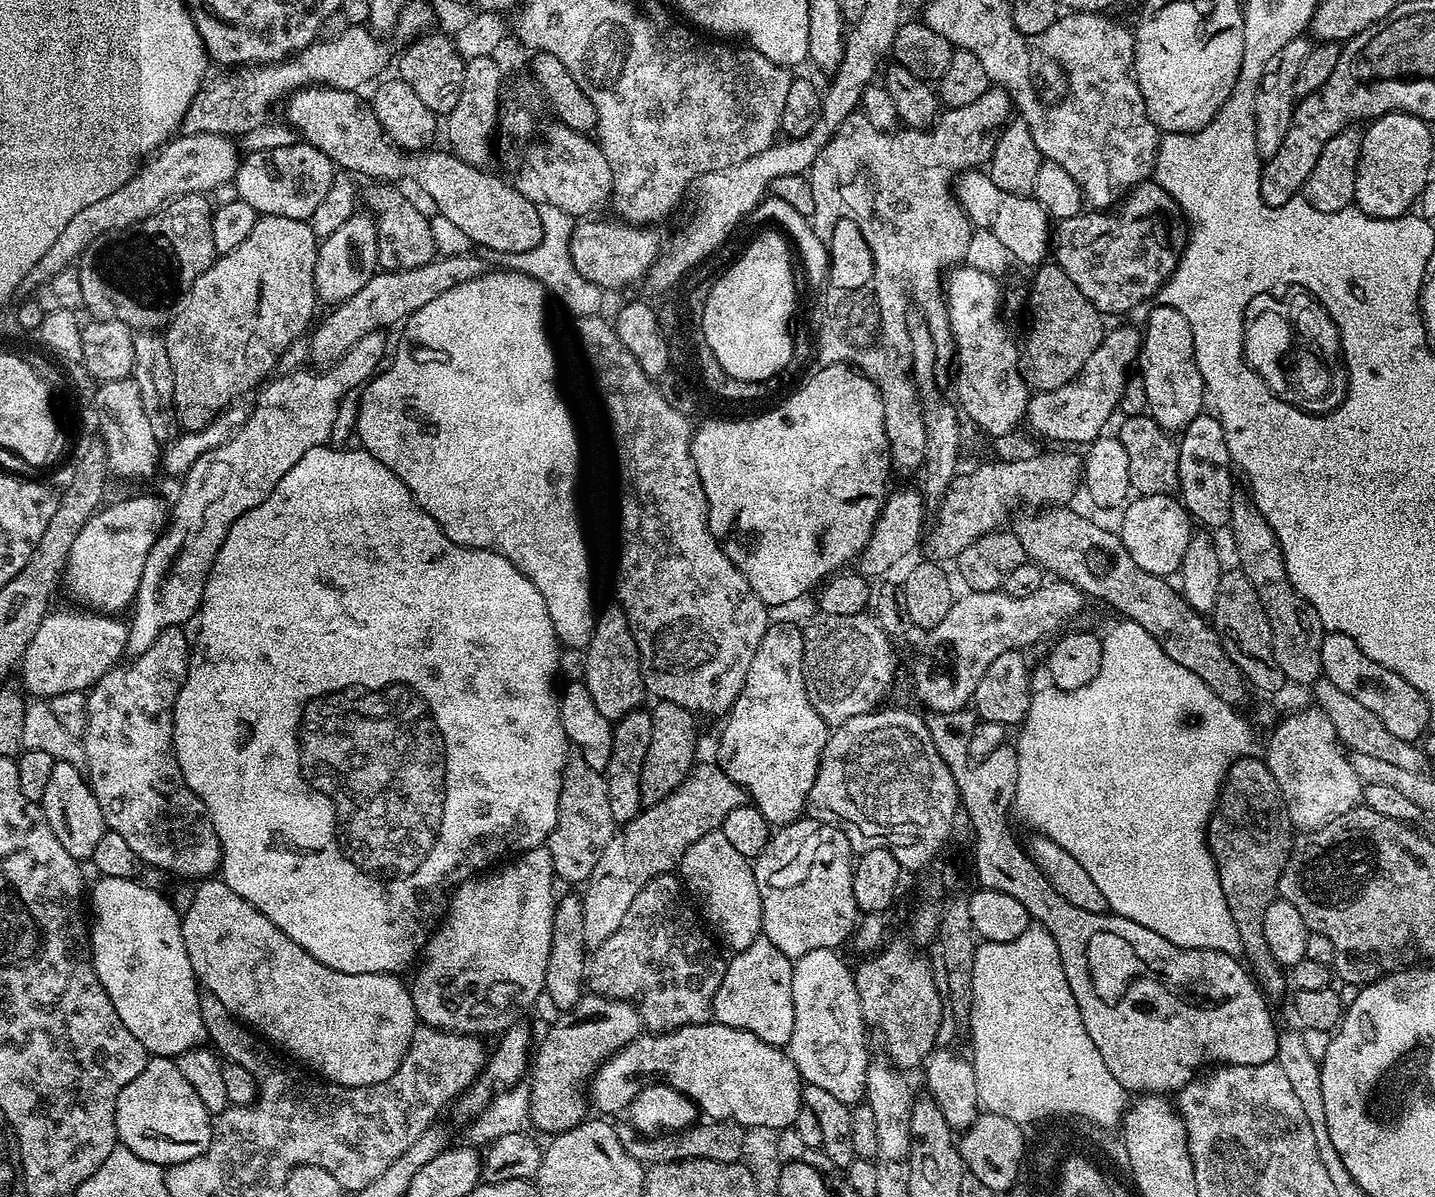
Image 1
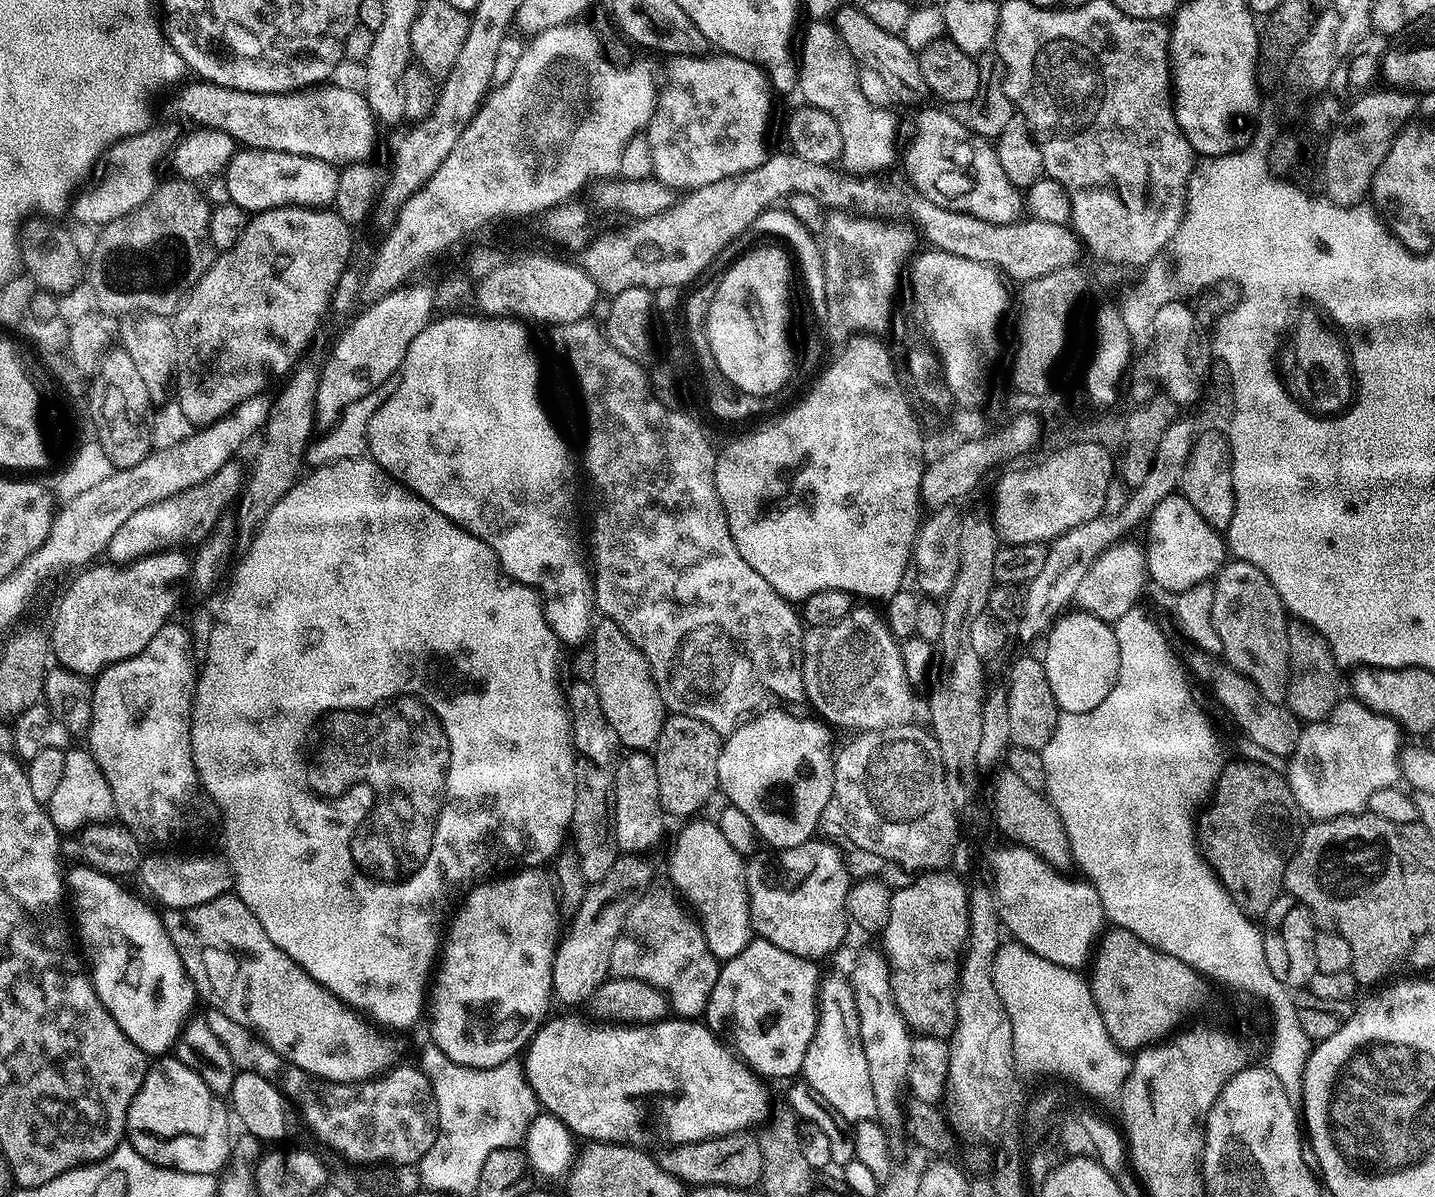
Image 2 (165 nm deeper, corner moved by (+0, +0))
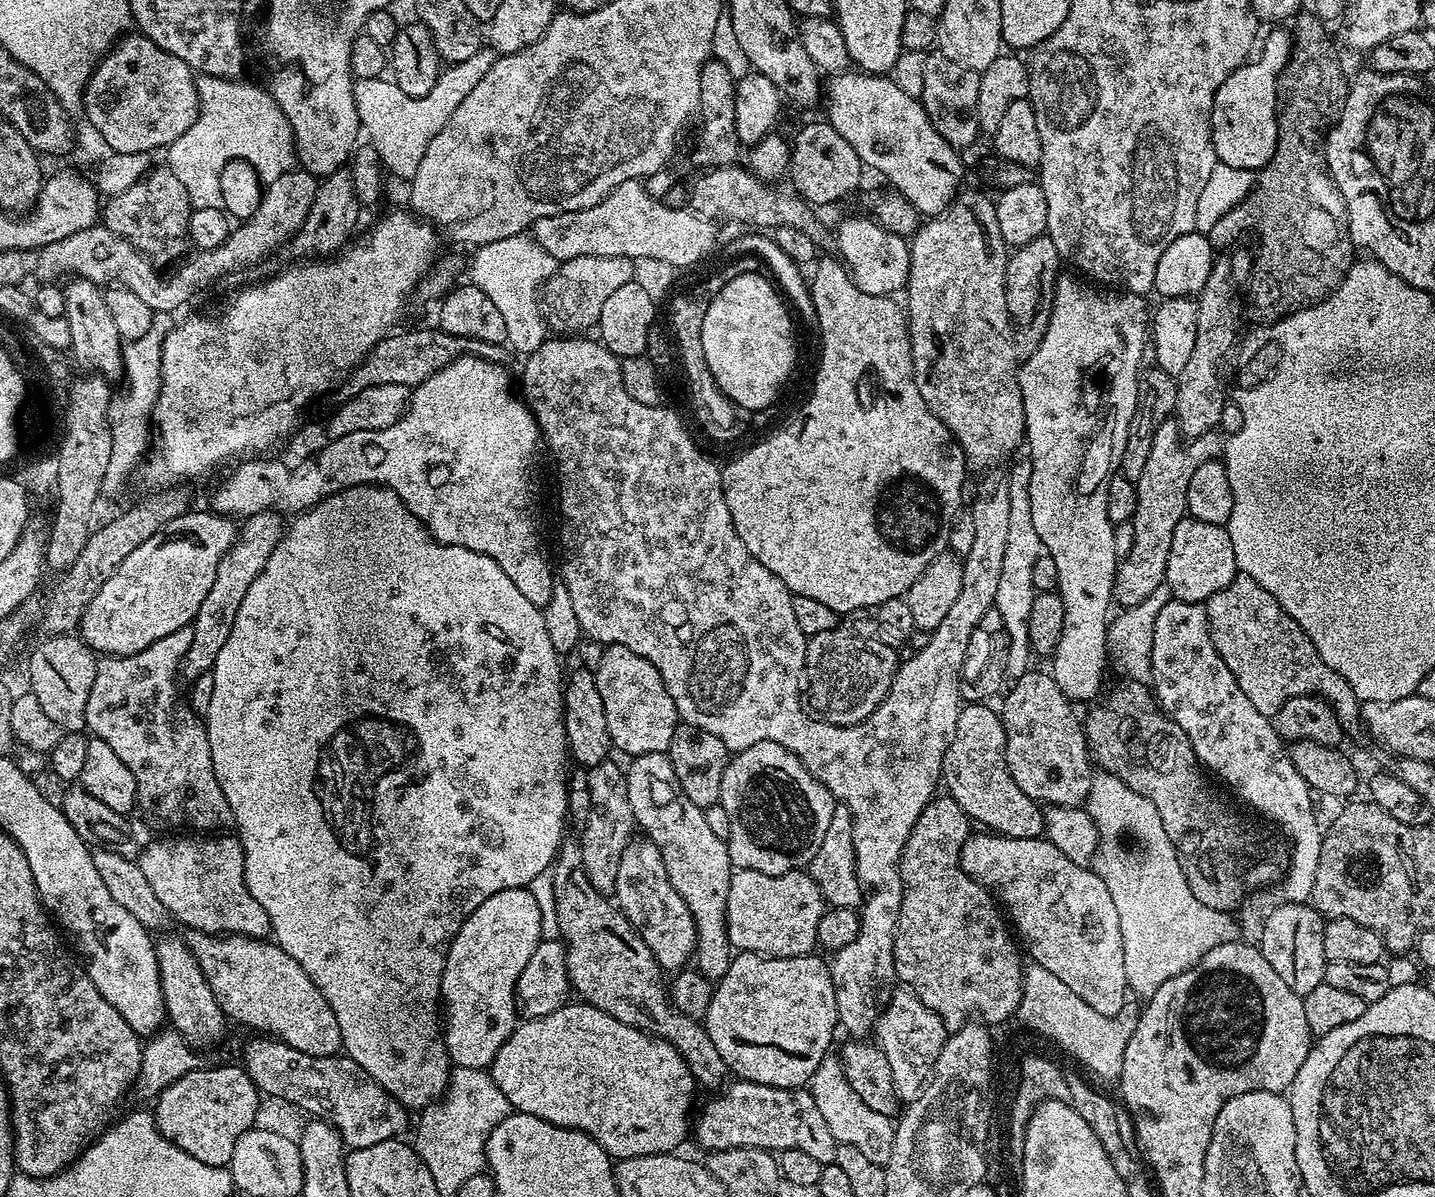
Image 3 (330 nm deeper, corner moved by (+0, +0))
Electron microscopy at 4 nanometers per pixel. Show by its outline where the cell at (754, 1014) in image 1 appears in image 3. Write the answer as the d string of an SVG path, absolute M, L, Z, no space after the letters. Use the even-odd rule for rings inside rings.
M740 952L733 955L730 970L721 980L715 981L710 1010L706 1010L702 1021L705 1030L709 1032L711 1041L718 1048L718 1053L725 1060L729 1073L741 1080L749 1080L755 1084L765 1084L775 1088L798 1088L807 1085L812 1075L818 1070L818 1066L824 1057L829 1055L832 1044L832 1031L838 1028L838 1017L836 1014L836 987L832 981L832 970L827 963L824 964L816 957L816 954L807 956L762 956L758 952Z

